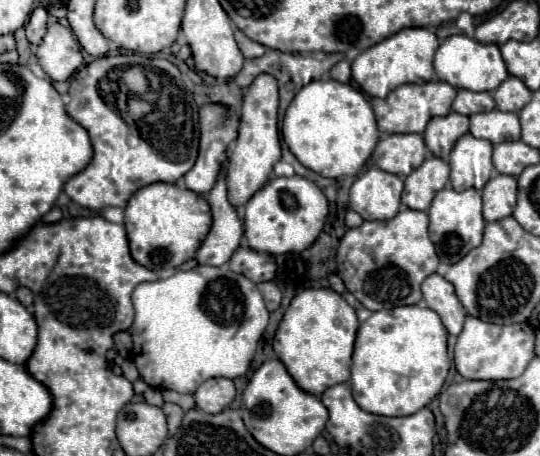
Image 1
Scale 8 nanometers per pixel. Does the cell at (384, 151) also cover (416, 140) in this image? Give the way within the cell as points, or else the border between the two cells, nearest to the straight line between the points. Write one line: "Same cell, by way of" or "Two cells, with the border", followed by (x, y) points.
Same cell, by way of (387, 144)

